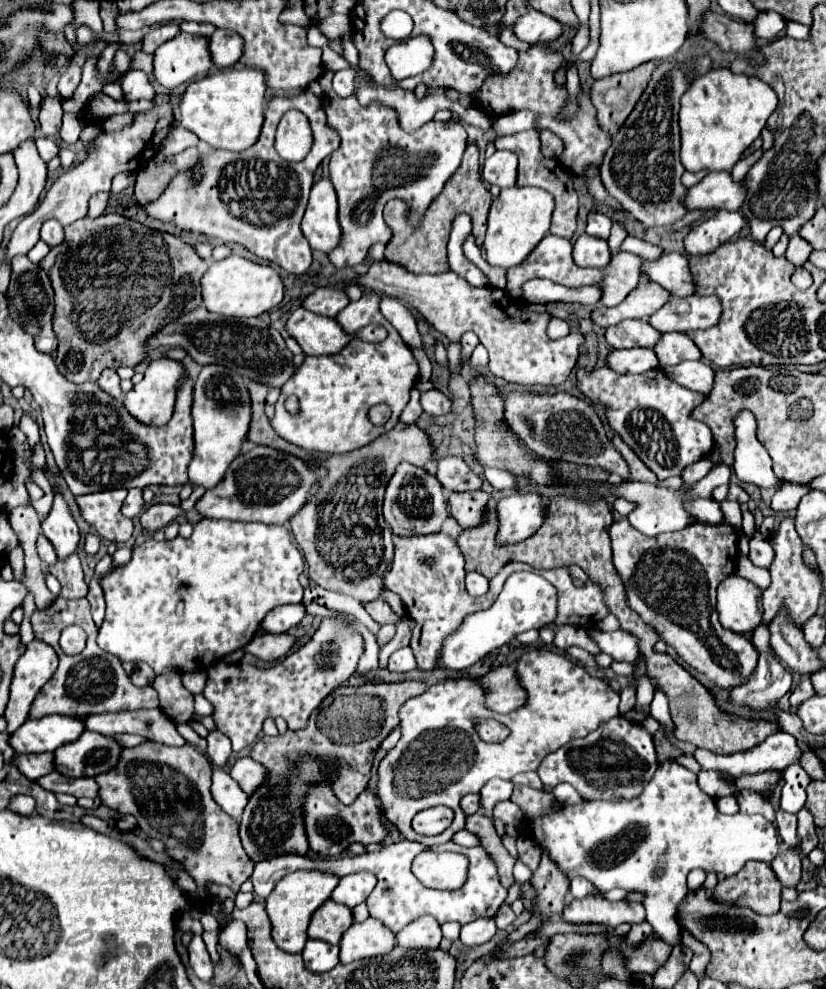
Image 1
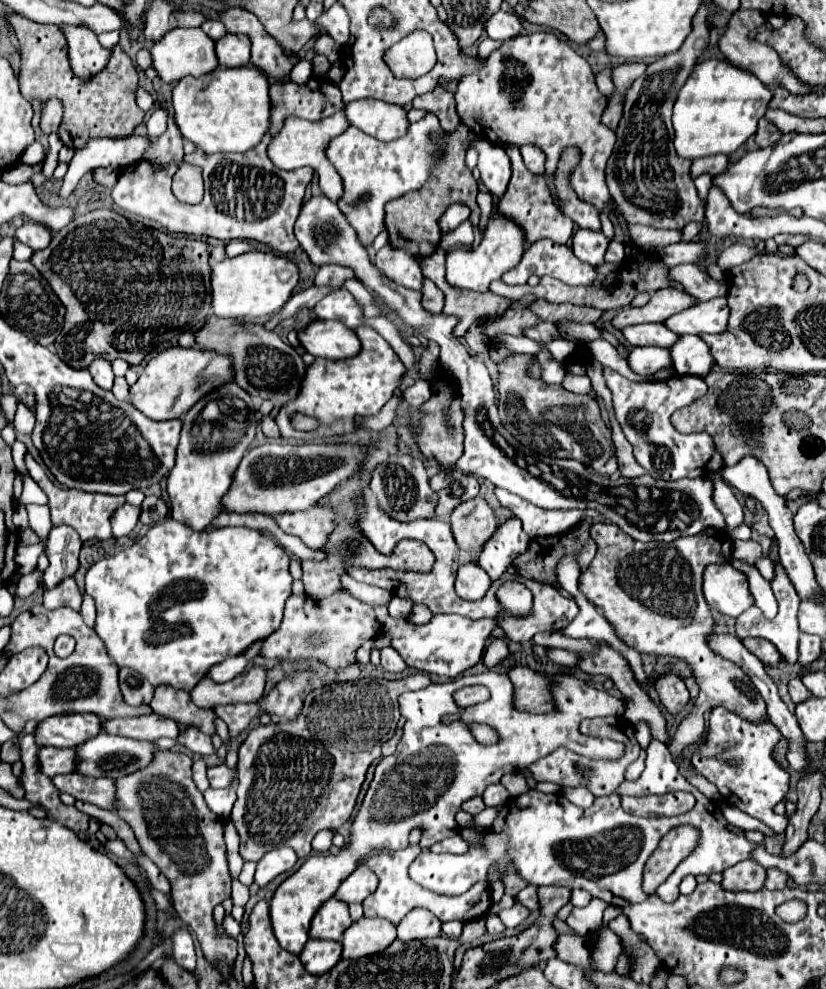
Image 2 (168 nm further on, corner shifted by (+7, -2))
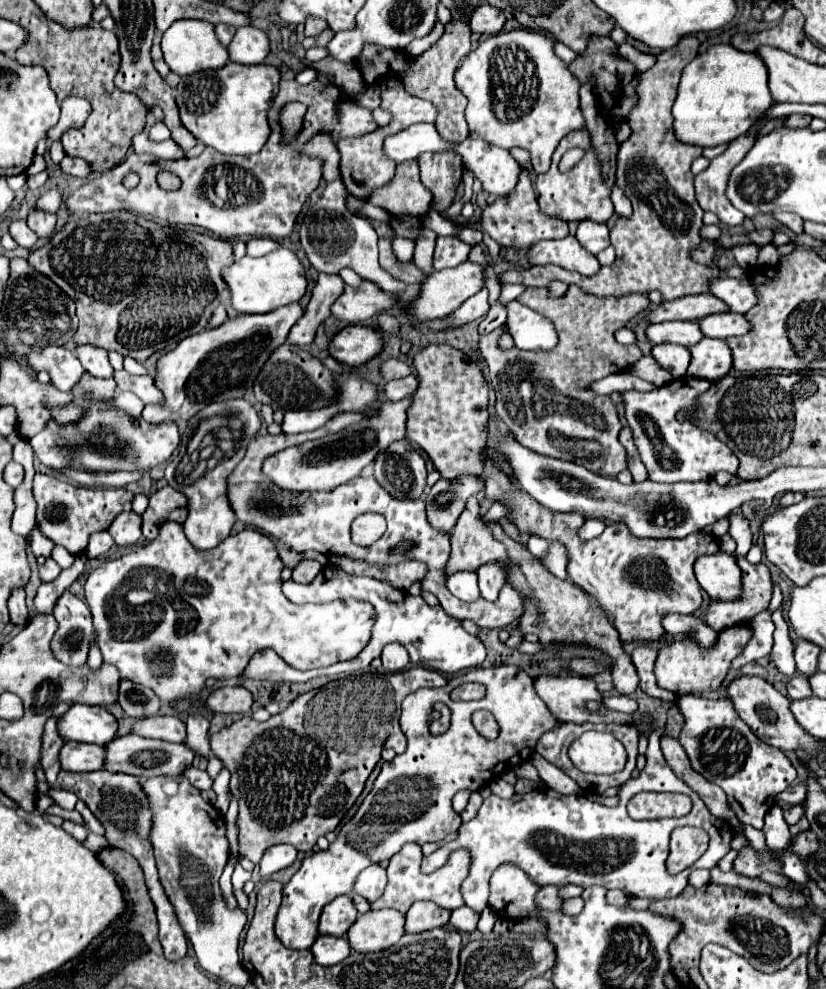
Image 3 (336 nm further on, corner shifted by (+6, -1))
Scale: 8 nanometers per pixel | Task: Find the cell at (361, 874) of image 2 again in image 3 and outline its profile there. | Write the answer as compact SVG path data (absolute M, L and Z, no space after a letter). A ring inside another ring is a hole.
M371 865L367 869L363 869L355 881L355 893L359 893L361 897L365 897L369 903L373 903L375 899L379 899L379 895L383 893L383 887L387 883L385 877L385 867L381 865Z

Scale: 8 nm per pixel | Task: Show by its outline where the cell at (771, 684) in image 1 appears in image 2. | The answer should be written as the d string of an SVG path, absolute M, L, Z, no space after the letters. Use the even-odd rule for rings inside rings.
M714 708L708 718L708 736L704 736L704 746L696 748L692 754L692 764L698 774L716 784L726 804L740 808L748 816L762 820L782 834L788 820L774 814L774 806L786 798L790 774L772 758L772 750L778 740L780 734L770 722L752 724L726 708Z

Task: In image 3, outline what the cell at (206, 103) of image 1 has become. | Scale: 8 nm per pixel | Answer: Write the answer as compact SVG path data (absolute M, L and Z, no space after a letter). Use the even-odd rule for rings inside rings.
M227 63L215 71L187 75L175 89L175 101L185 129L223 155L259 153L271 135L269 109L279 93L279 69L273 65Z

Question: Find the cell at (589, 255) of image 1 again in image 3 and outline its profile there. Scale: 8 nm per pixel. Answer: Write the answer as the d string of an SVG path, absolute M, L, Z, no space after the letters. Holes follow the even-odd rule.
M583 221L583 223L579 223L575 237L583 245L583 249L587 249L593 255L597 255L599 251L609 247L609 229L607 229L607 225Z

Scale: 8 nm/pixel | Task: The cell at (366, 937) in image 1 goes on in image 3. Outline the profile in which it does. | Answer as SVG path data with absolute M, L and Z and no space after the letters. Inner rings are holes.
M395 909L367 911L365 915L359 915L357 921L349 927L347 941L357 953L383 951L401 939L405 933L403 925L405 917Z

